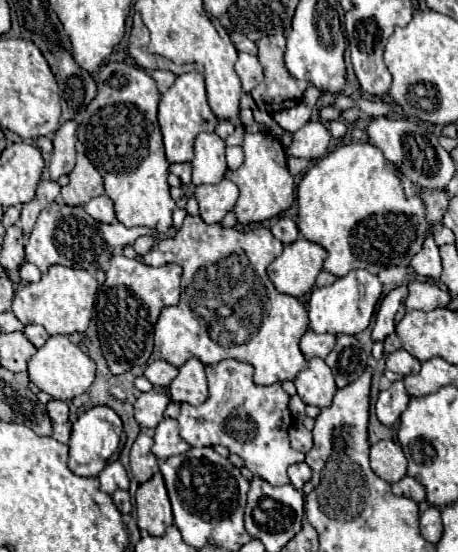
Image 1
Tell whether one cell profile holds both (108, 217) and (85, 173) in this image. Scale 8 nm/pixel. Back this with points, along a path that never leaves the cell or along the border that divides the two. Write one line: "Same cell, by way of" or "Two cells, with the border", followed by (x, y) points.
Two cells, with the border (84, 208), (84, 205), (86, 205), (86, 203), (89, 203), (92, 199), (94, 199), (94, 197), (99, 197), (100, 195), (105, 194)

